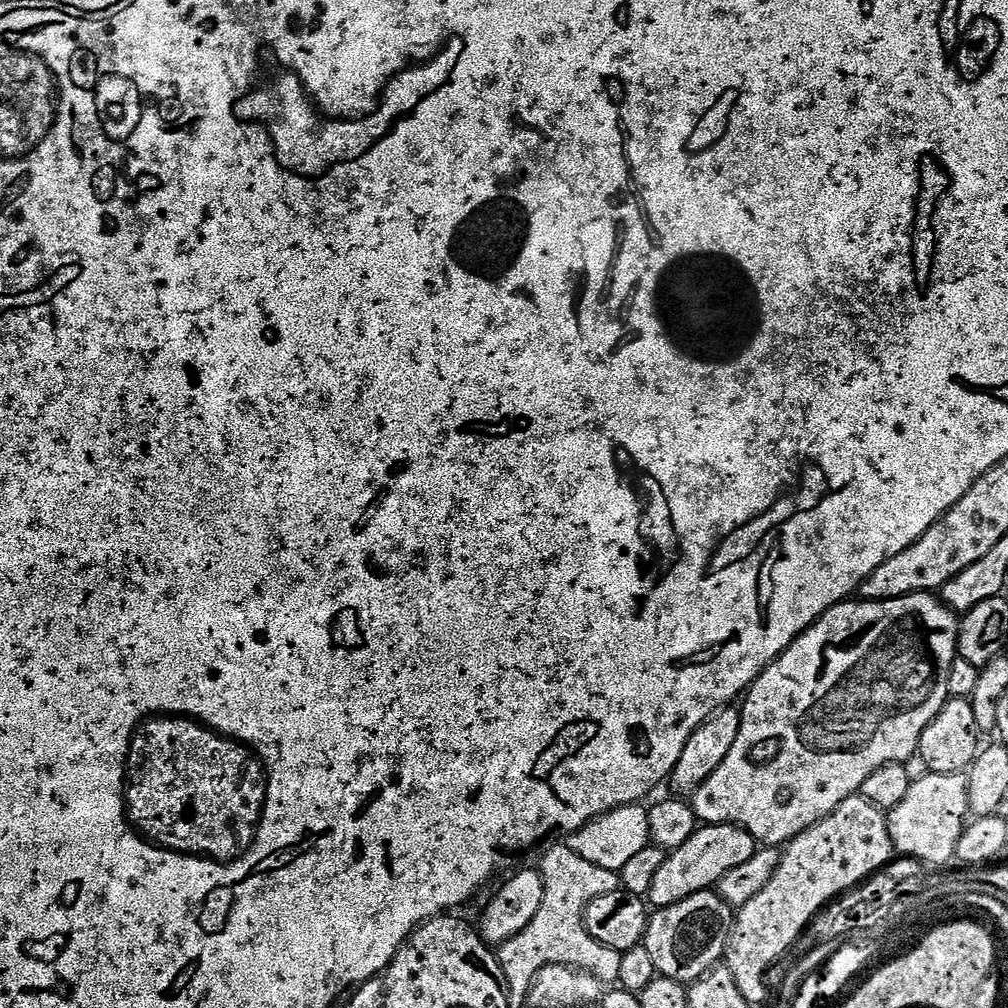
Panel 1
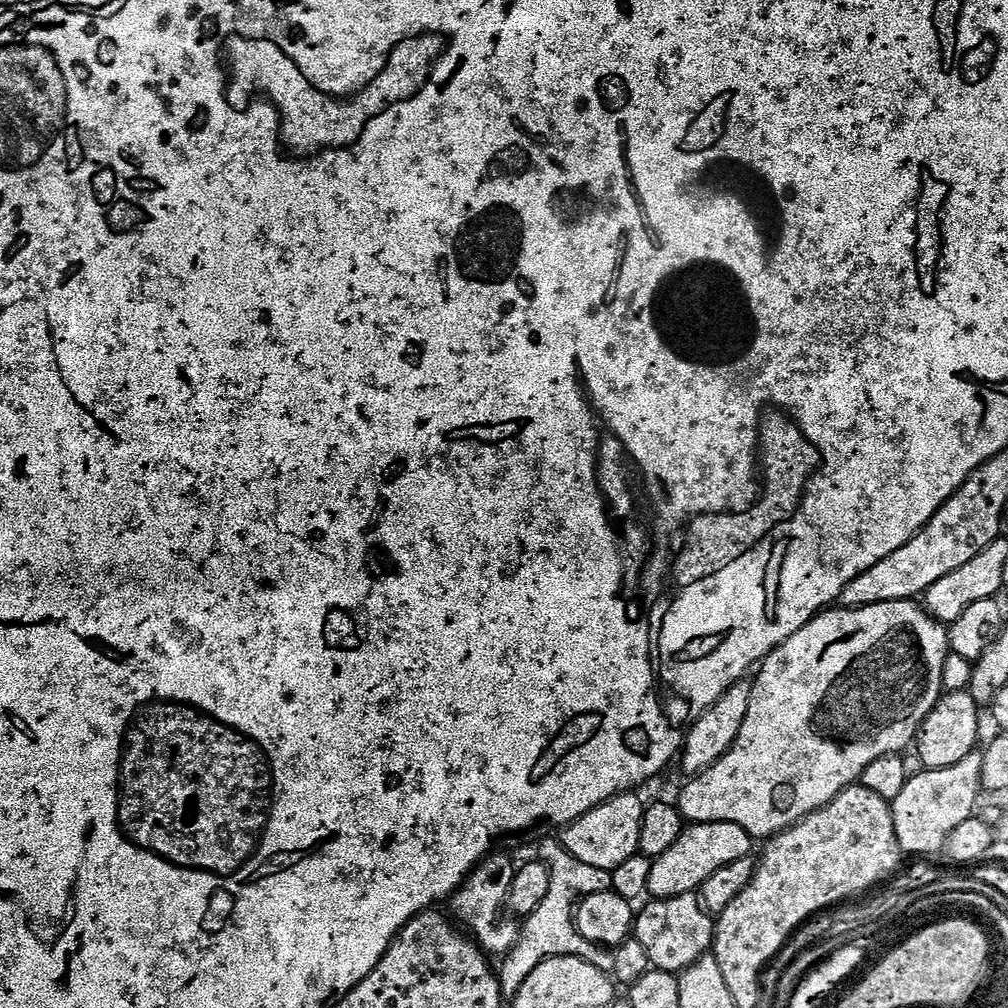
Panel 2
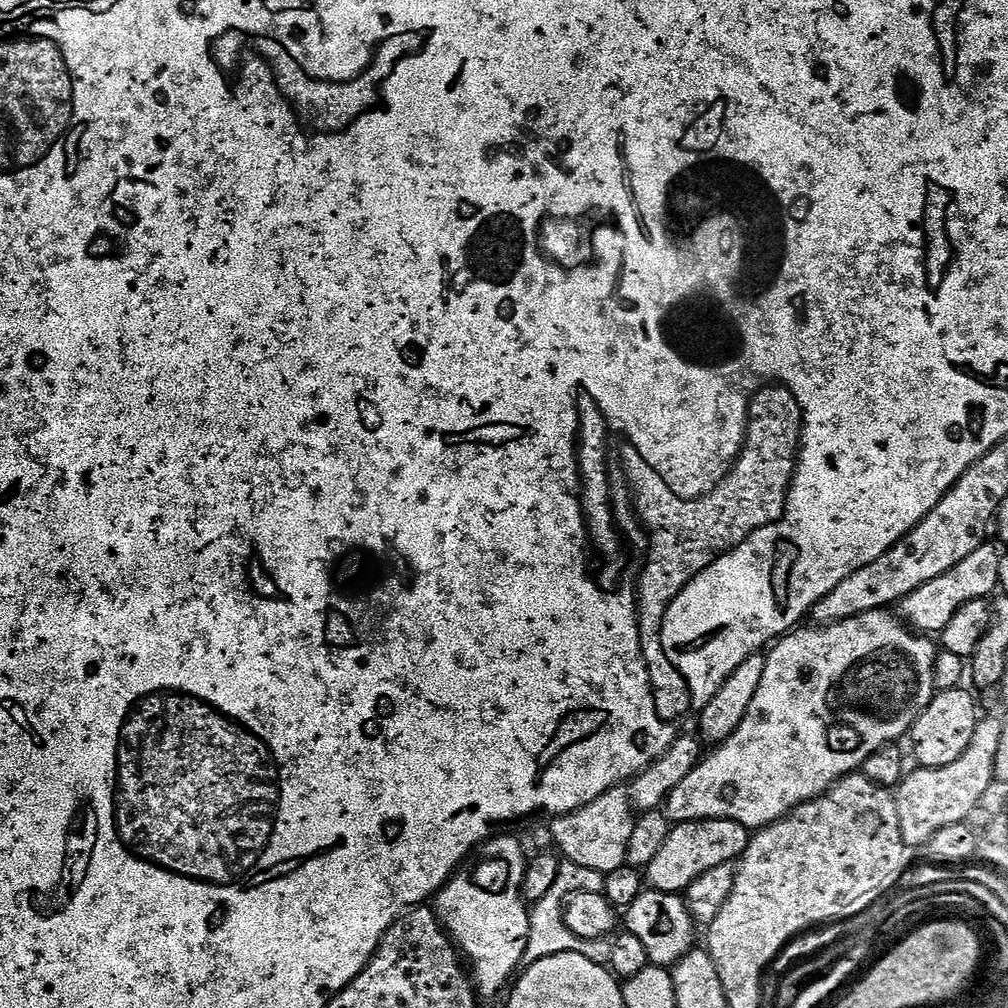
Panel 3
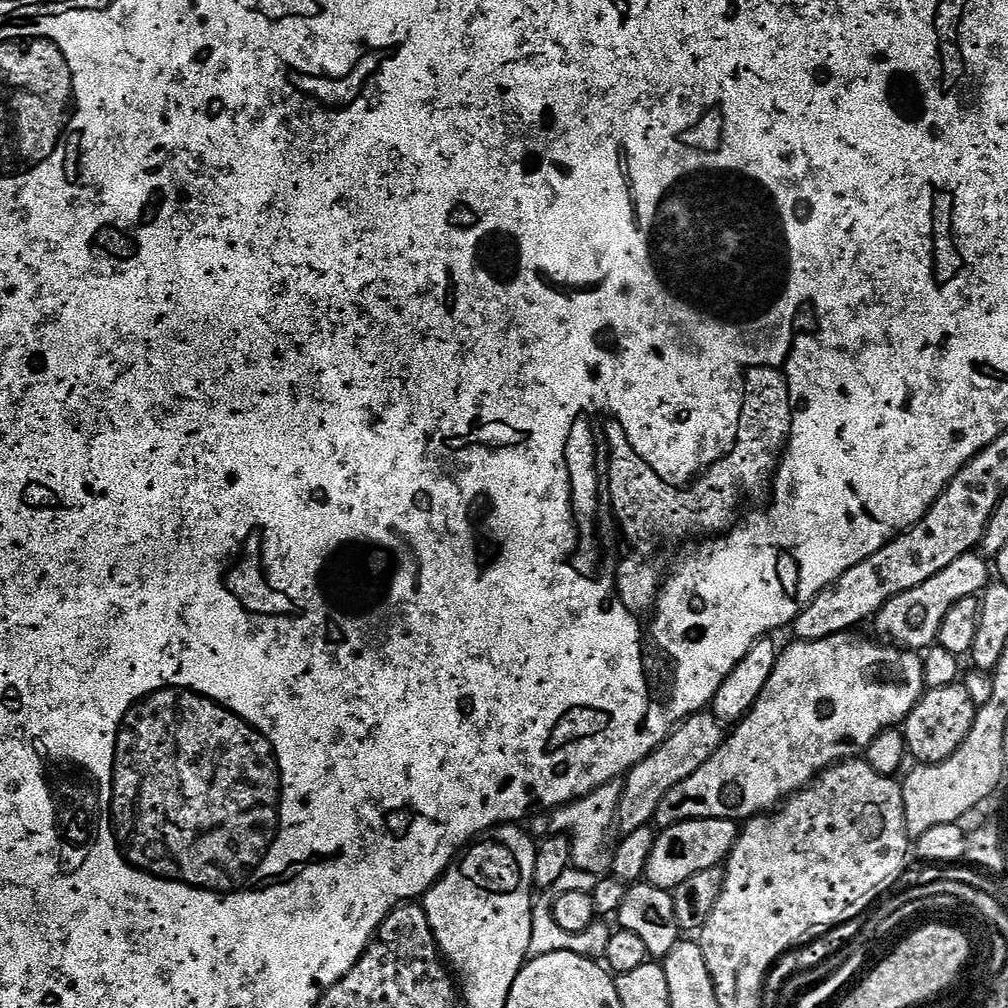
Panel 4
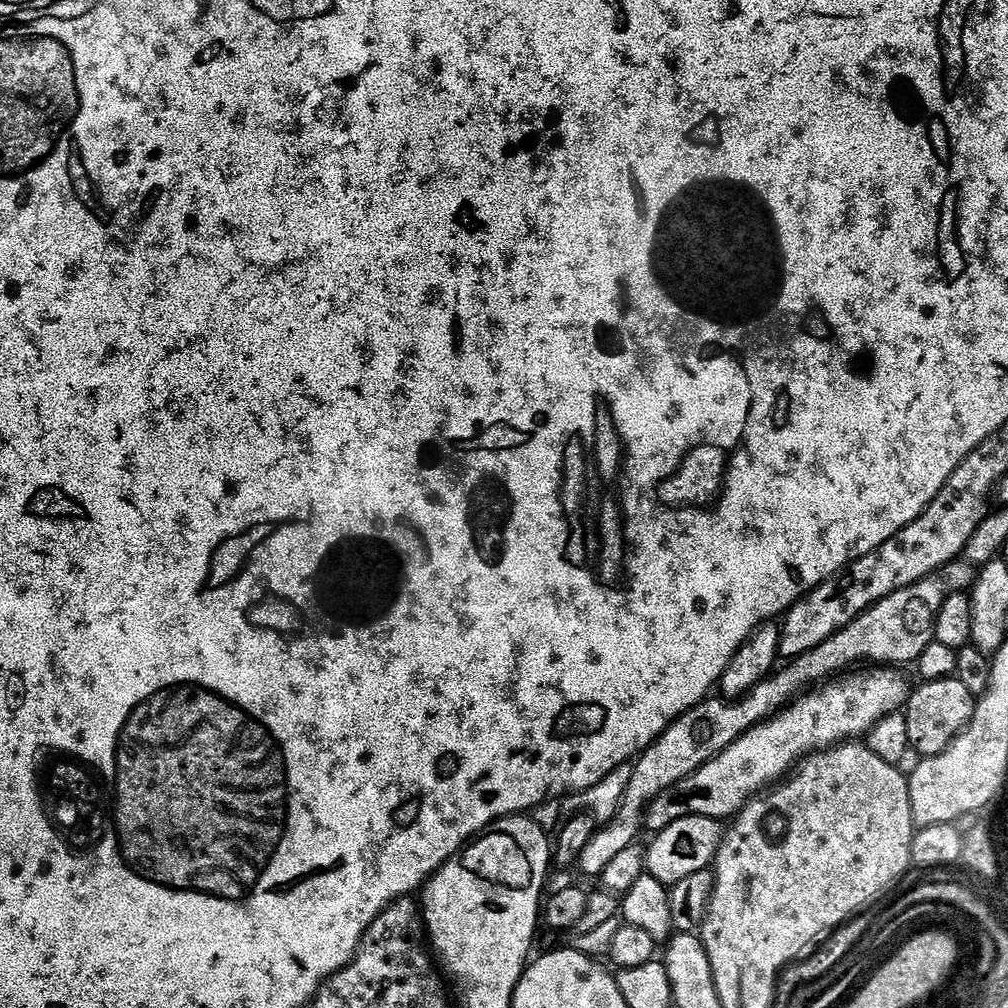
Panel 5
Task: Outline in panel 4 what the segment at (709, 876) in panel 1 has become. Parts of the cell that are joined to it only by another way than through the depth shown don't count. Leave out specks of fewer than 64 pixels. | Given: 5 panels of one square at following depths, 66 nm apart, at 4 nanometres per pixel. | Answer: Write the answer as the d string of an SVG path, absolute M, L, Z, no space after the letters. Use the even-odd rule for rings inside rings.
M687 820L663 829L657 835L654 850L648 859L647 883L653 884L656 888L675 890L682 882L686 882L686 878L698 874L698 870L710 870L723 865L732 852L732 847L736 844L737 835L738 824L735 820Z

